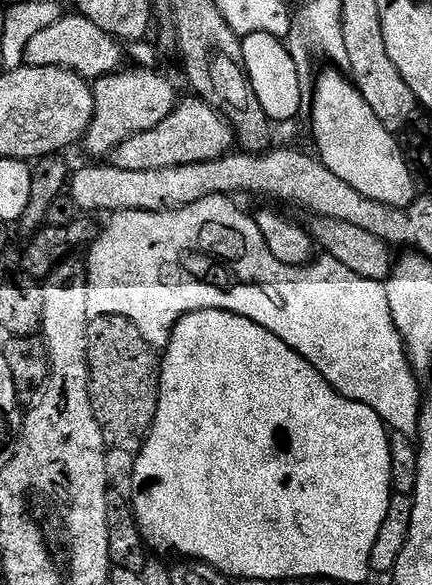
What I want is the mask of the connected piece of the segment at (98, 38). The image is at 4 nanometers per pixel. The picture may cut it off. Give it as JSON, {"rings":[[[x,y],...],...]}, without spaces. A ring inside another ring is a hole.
{"rings":[[[64,16],[50,28],[37,33],[27,46],[25,65],[55,66],[73,70],[87,80],[105,78],[108,74],[117,74],[124,66],[124,50],[119,39],[108,32],[96,28],[92,20],[81,16]]]}

